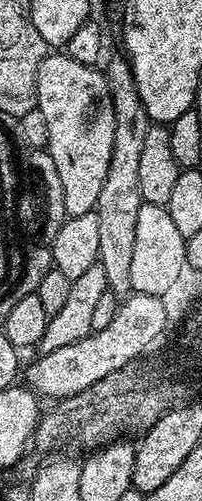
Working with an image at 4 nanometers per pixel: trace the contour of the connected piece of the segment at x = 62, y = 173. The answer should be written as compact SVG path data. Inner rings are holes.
M51 51L39 68L35 95L37 108L41 115L45 115L45 123L49 127L46 152L50 153L53 164L57 166L57 175L61 178L64 214L76 217L93 213L97 199L101 196L101 186L105 183L105 174L109 171L109 159L113 155L113 131L117 131L107 74L102 68L77 63L77 59L65 51Z

